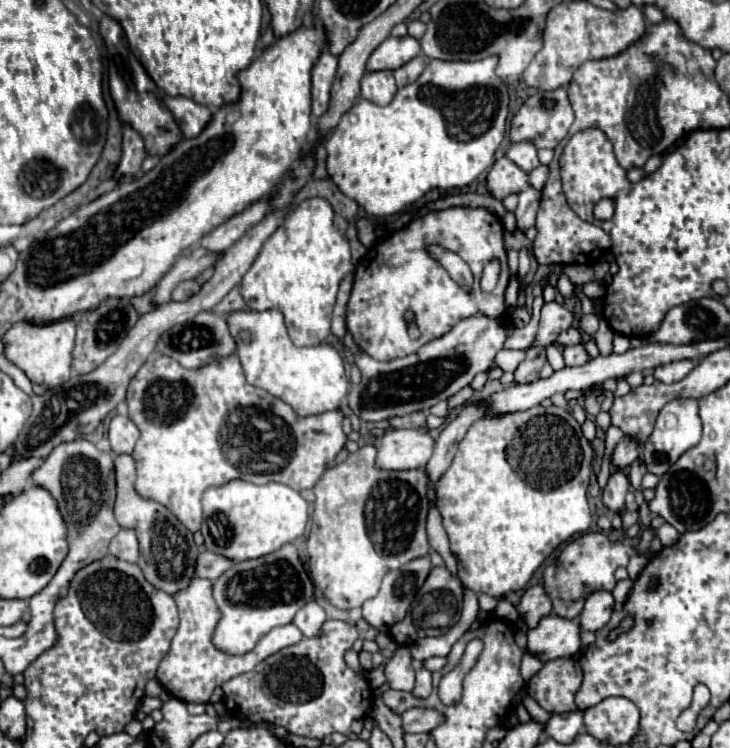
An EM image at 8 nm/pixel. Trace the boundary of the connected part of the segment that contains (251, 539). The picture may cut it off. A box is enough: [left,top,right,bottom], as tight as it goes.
[203,479,309,561]

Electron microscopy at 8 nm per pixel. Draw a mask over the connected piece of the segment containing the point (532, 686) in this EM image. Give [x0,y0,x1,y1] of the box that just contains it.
[529,659,583,713]

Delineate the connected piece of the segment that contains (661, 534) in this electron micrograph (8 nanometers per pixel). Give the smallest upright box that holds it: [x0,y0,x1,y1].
[657,523,679,547]

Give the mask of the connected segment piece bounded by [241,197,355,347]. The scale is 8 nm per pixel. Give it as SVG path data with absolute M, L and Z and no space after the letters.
M313 197L303 201L265 241L261 253L241 281L241 295L249 309L281 311L289 337L297 347L325 341L331 327L339 281L355 269L351 263L350 245L335 229L333 218L334 211L327 199Z

